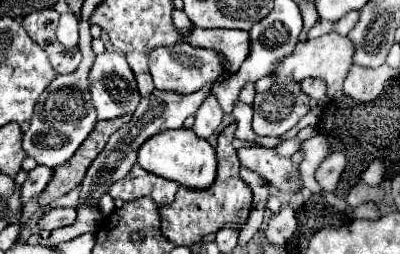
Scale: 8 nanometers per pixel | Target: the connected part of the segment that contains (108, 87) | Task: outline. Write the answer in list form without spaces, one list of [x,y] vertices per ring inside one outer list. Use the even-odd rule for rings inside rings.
[[[105,52],[105,54],[97,56],[95,64],[91,68],[89,80],[91,80],[91,96],[93,96],[93,104],[97,108],[97,118],[99,120],[111,120],[111,118],[135,112],[135,108],[141,100],[141,94],[139,94],[139,88],[137,88],[135,74],[129,68],[123,54]]]

